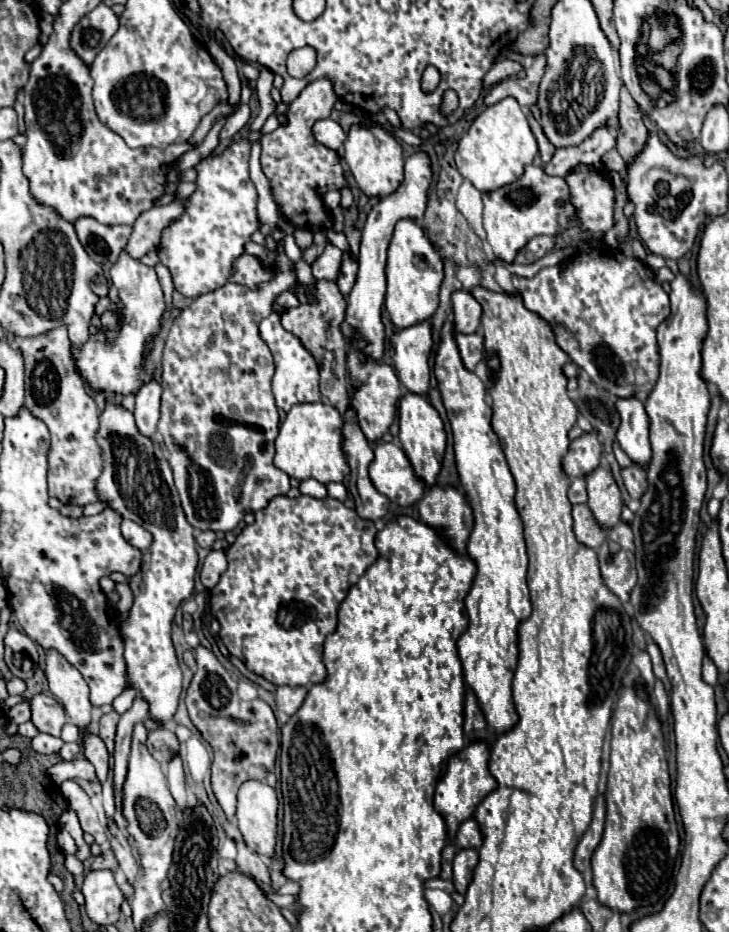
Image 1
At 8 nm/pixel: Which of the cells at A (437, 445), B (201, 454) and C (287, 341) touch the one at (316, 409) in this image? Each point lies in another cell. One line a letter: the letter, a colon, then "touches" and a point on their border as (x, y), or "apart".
A: apart
B: touches (275, 452)
C: touches (304, 402)

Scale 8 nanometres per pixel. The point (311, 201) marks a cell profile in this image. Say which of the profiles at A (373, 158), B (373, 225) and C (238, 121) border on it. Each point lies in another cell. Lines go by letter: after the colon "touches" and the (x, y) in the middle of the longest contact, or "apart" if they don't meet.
A: touches (342, 159)
B: apart
C: apart

